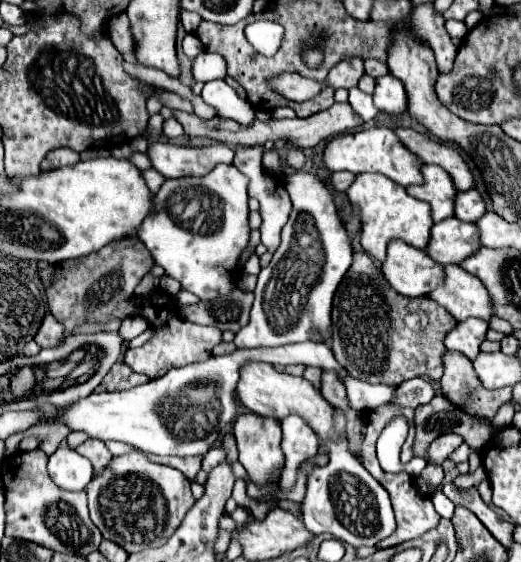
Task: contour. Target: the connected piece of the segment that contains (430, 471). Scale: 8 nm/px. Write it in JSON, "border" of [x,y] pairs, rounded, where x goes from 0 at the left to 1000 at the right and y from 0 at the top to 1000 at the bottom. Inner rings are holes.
{"border":[[[821,824],[818,835],[810,838],[810,849],[814,849],[818,856],[829,859],[829,874],[825,874],[825,881],[829,881],[829,877],[837,874],[837,867],[848,859],[848,856],[845,856],[848,845],[852,845],[852,842],[848,842],[848,831],[845,831],[845,827],[829,827],[829,824]]]}

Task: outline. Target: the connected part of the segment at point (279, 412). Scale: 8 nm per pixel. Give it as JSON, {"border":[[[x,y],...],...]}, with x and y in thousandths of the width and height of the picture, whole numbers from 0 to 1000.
{"border":[[[476,646],[464,653],[461,664],[461,681],[453,692],[461,714],[468,724],[476,724],[480,731],[488,731],[491,738],[503,742],[526,742],[526,746],[545,746],[553,738],[572,738],[580,742],[599,767],[614,778],[614,781],[630,781],[630,785],[645,785],[645,767],[641,767],[641,724],[618,706],[618,699],[591,681],[583,671],[564,671],[564,667],[549,667],[549,664],[534,664],[522,649],[514,646]]]}

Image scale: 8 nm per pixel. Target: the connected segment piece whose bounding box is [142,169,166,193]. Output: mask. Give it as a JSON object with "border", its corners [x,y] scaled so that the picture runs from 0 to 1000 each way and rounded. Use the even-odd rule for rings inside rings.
{"border":[[[284,301],[284,304],[273,304],[273,311],[276,311],[276,319],[280,319],[280,329],[288,333],[288,340],[292,343],[303,343],[303,336],[311,333],[311,326],[319,322],[299,301]]]}

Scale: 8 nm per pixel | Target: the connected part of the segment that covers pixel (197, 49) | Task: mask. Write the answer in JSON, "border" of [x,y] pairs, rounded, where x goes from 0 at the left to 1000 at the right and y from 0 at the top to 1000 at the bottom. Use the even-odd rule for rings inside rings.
{"border":[[[357,62],[349,80],[353,80],[353,94],[357,94],[367,107],[370,107],[380,94],[388,94],[388,91],[392,91],[388,77],[384,77],[384,73],[380,73],[372,62]]]}

